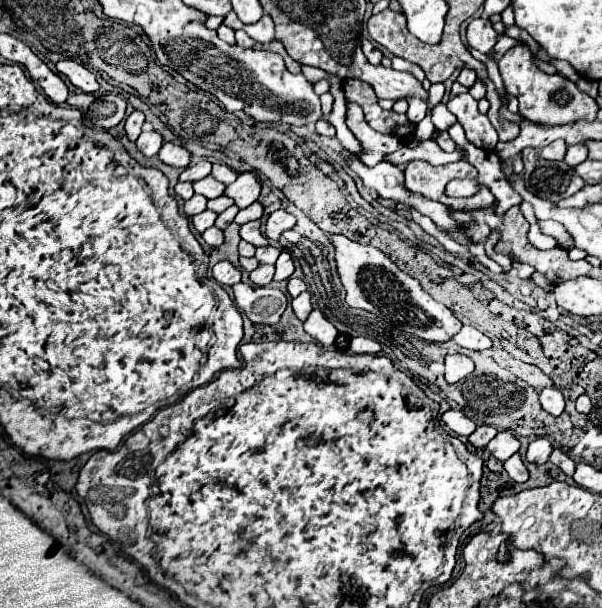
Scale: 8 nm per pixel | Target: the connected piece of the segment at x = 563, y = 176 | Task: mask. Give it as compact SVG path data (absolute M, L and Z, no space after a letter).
M525 148L521 156L525 162L525 186L535 196L559 202L585 186L581 176L577 176L577 172L565 162L547 162L535 148Z

